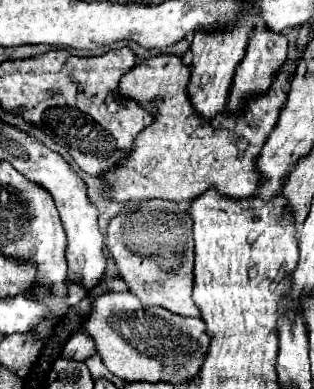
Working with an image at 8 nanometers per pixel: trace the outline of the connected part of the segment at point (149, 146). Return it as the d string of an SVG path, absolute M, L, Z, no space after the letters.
M160 54L142 60L122 76L118 88L122 98L136 100L142 108L146 108L154 116L154 122L138 134L138 138L134 140L134 148L126 156L124 164L102 176L104 196L112 202L132 202L144 198L192 202L194 198L198 198L198 194L204 194L206 190L210 190L210 186L214 186L220 194L226 194L226 198L250 198L260 178L254 162L260 154L262 144L278 122L278 112L286 100L284 84L288 84L292 66L294 62L290 60L282 66L268 94L252 100L244 116L228 118L228 126L234 126L232 134L248 142L248 150L240 152L236 148L236 142L230 138L192 136L200 124L200 116L196 116L192 104L188 102L186 84L190 80L190 66L184 66L180 56Z

